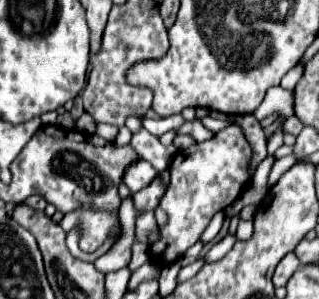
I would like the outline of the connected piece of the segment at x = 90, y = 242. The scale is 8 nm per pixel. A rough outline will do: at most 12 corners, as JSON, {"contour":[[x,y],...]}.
{"contour":[[95,210],[65,214],[67,232],[81,228],[79,246],[93,252],[111,230],[121,230],[117,214]]}

